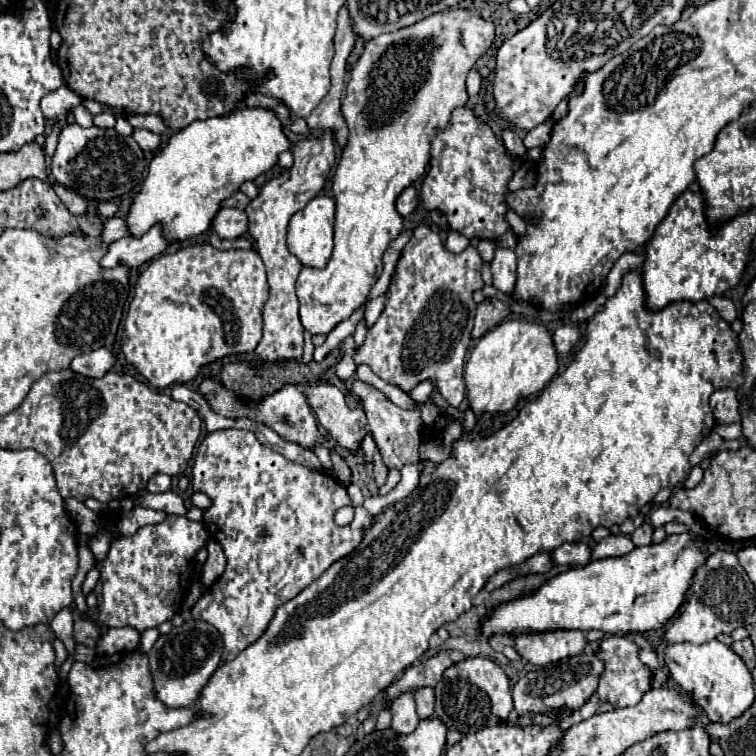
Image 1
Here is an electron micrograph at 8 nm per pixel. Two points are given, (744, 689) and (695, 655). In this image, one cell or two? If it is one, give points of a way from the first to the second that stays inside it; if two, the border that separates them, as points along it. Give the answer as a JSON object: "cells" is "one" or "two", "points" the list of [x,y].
{"cells":"one","points":[[714,656]]}

